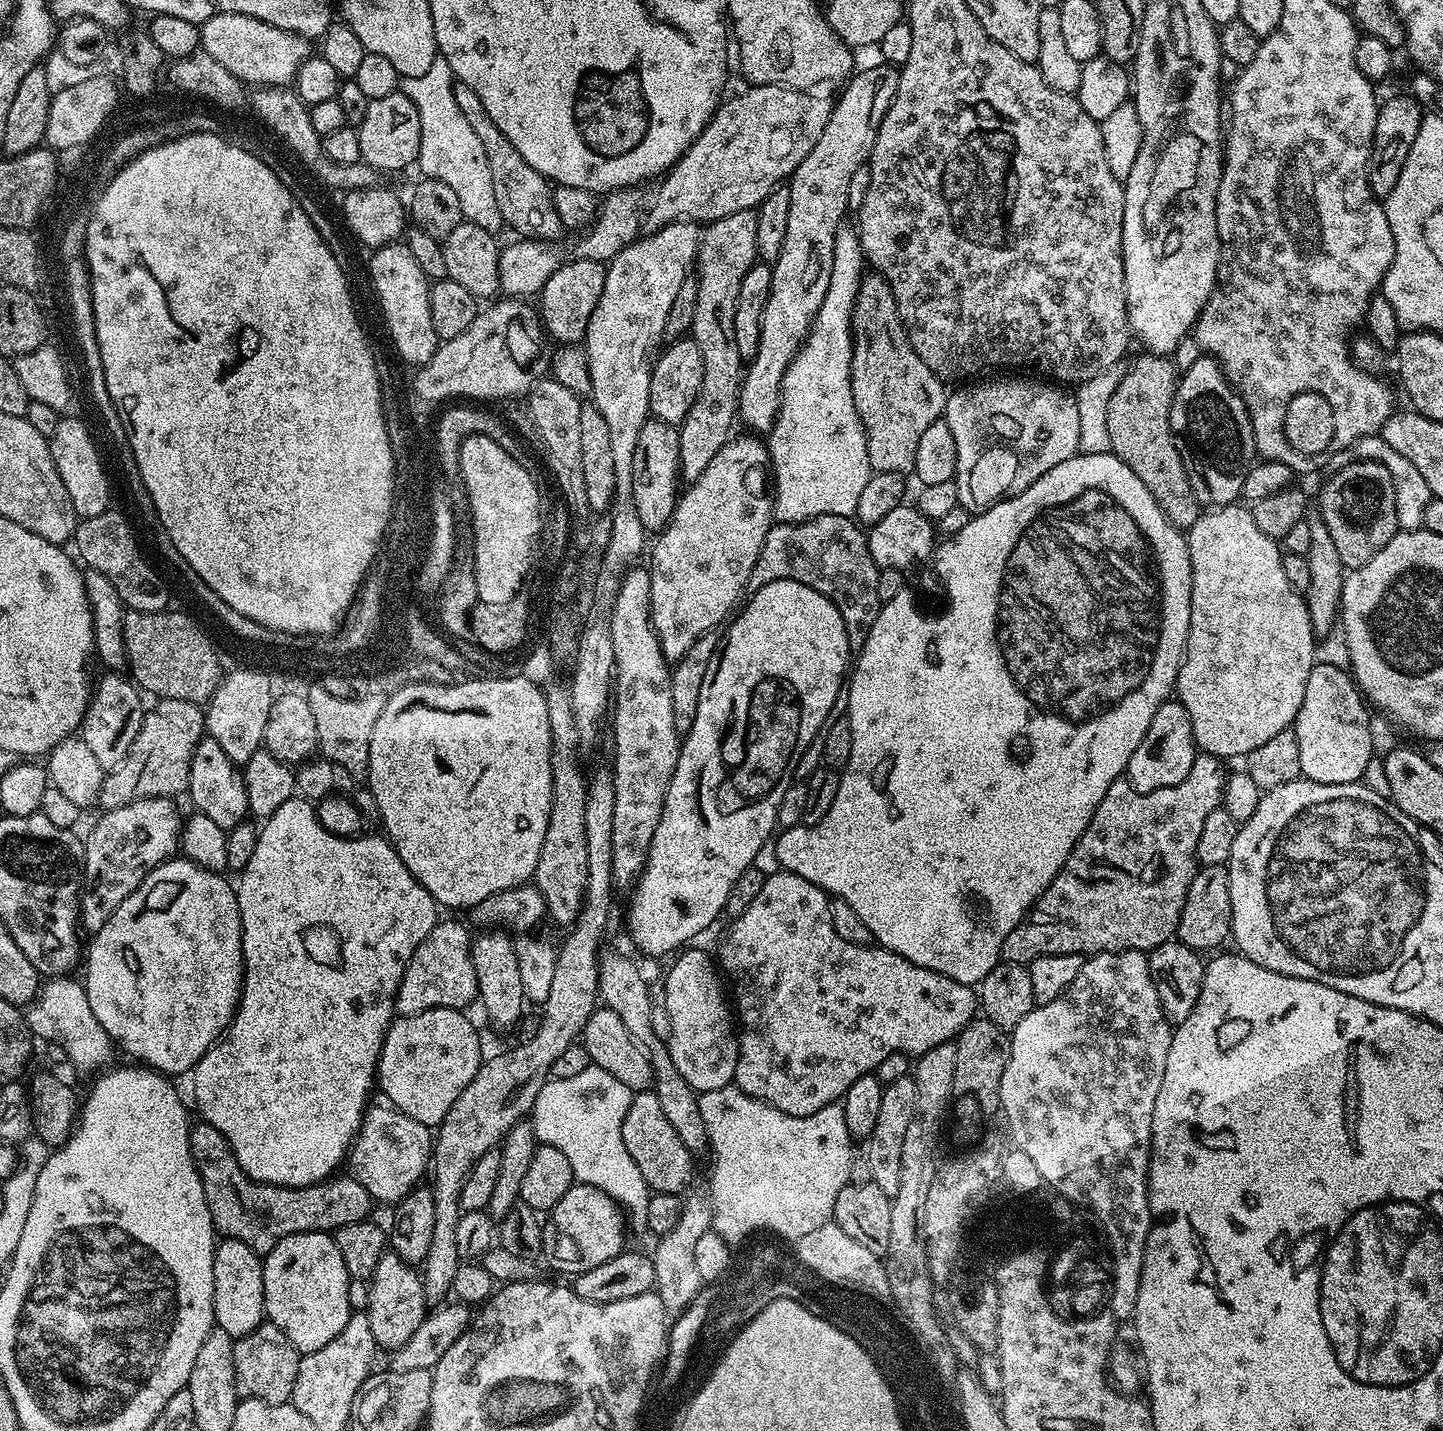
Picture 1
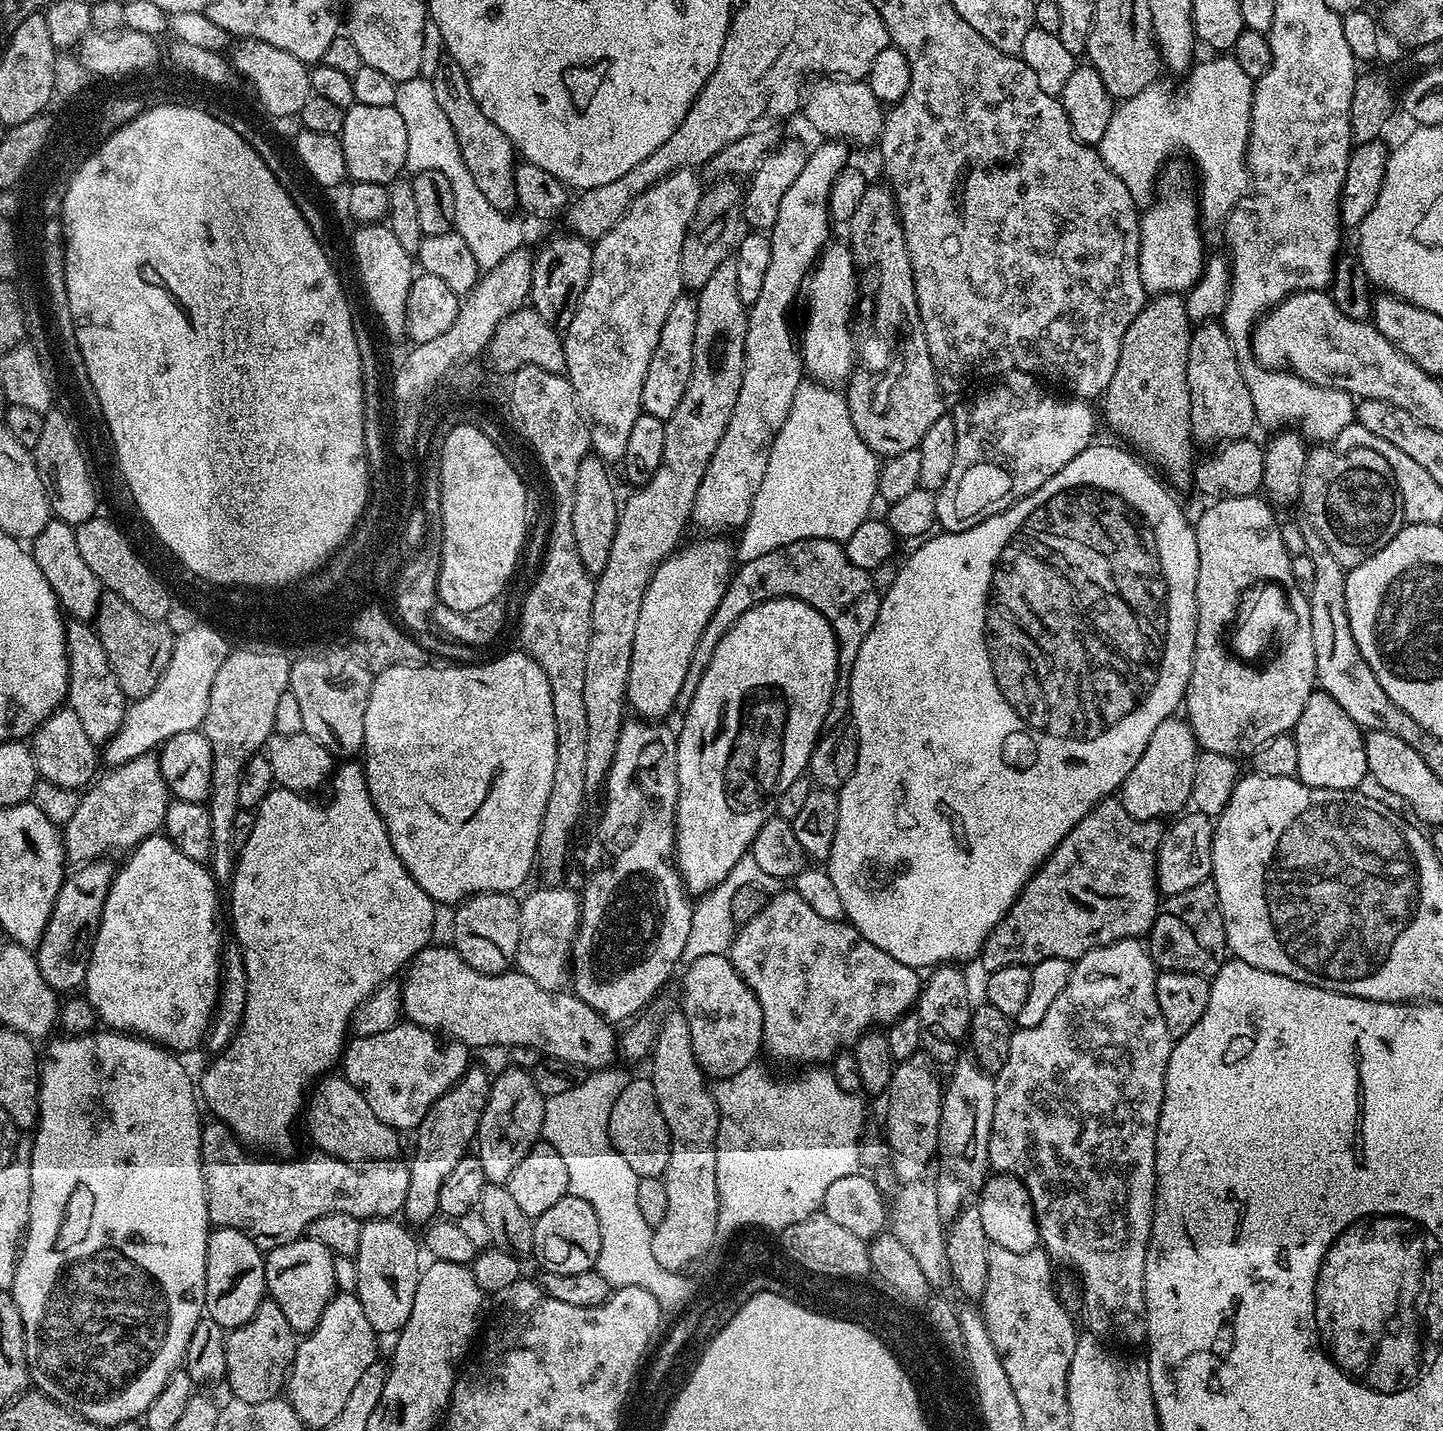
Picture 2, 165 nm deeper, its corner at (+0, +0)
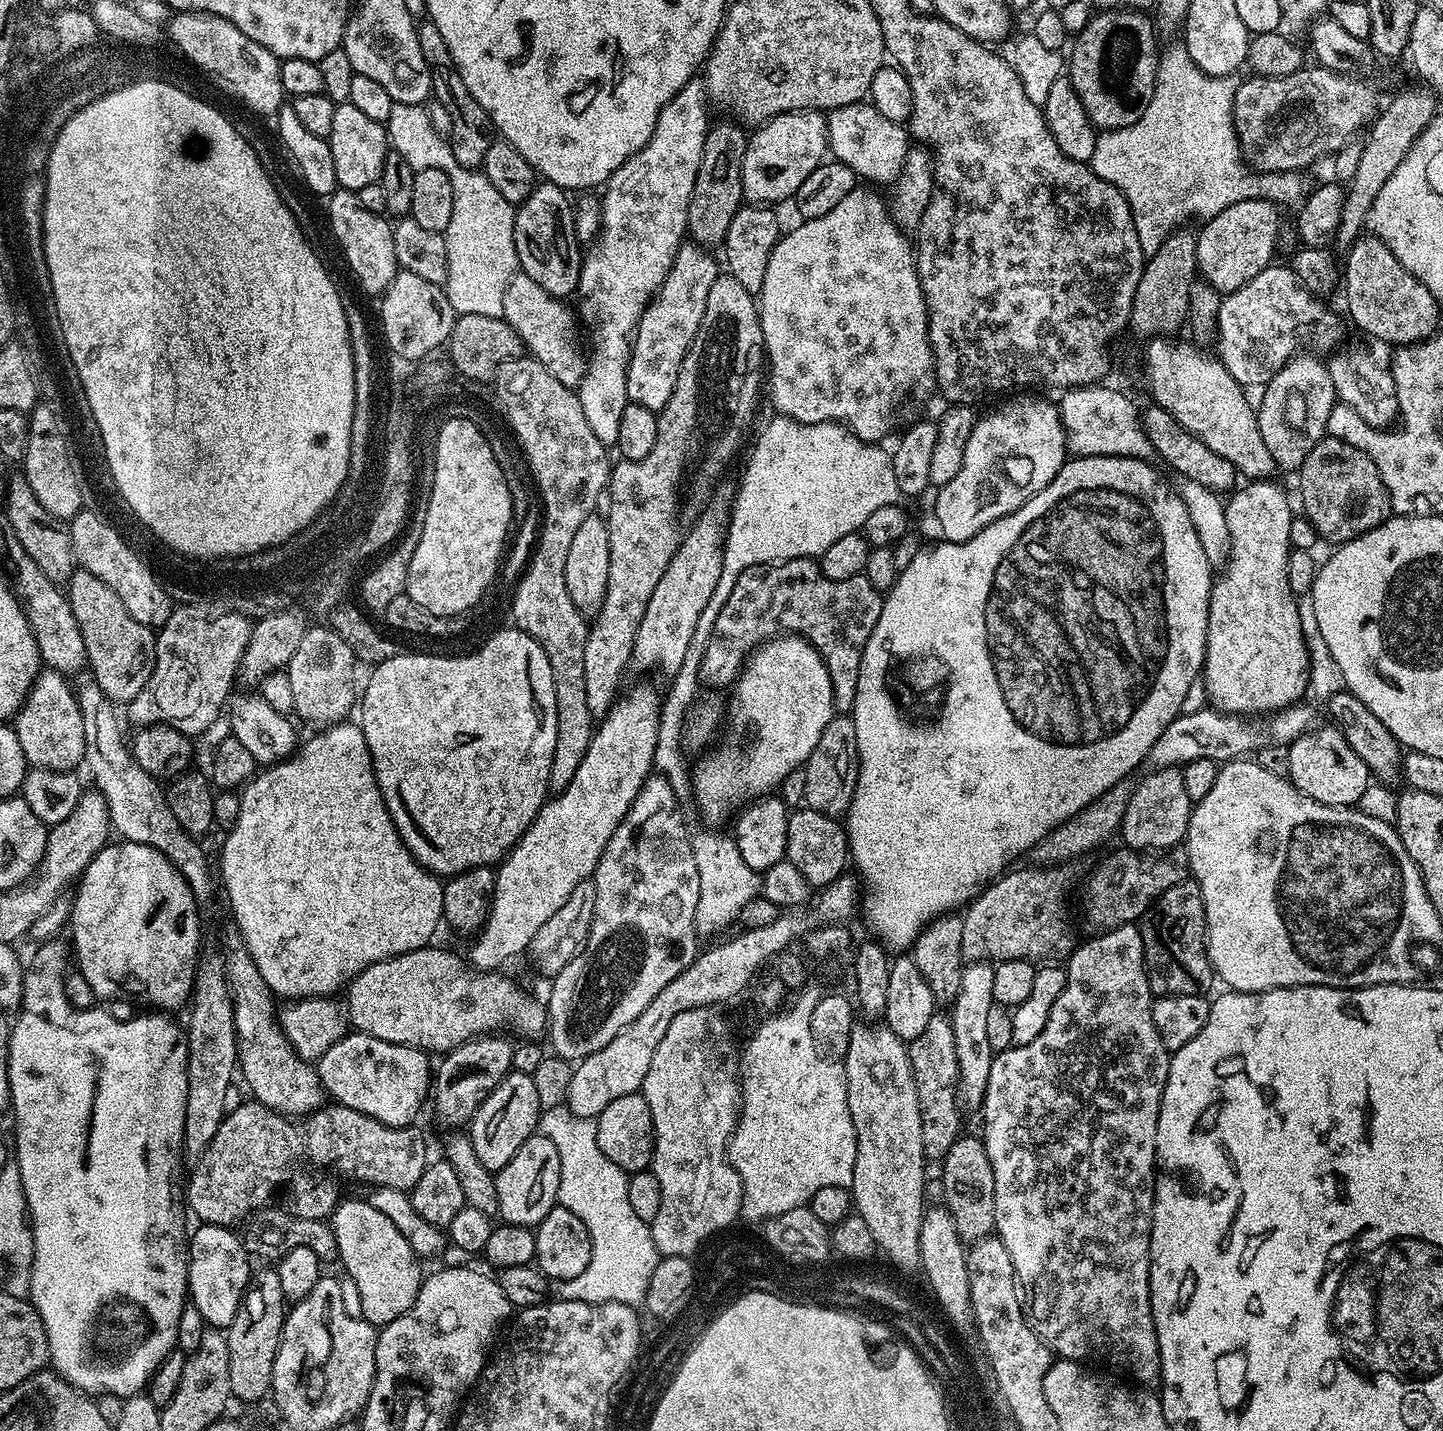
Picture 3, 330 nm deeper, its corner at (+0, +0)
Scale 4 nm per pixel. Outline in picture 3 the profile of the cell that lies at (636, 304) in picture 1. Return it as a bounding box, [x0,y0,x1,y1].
[578,78,708,446]

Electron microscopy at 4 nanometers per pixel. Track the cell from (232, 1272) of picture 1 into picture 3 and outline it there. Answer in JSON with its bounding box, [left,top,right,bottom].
[188,1224,253,1330]

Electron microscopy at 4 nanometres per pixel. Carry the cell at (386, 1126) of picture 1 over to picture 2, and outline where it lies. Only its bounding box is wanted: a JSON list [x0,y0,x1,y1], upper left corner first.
[306,1075,401,1166]

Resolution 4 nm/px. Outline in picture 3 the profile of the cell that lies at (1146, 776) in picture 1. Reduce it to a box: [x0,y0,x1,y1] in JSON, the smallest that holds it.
[1118,767,1194,850]

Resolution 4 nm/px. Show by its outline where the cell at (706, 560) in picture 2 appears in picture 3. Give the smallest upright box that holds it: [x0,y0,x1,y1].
[467,684,662,970]

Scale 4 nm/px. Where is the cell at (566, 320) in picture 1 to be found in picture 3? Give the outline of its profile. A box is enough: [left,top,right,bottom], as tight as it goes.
[514,183,582,298]

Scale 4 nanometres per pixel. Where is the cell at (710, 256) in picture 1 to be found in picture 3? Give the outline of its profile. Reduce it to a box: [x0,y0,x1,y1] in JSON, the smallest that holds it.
[586,274,766,718]

